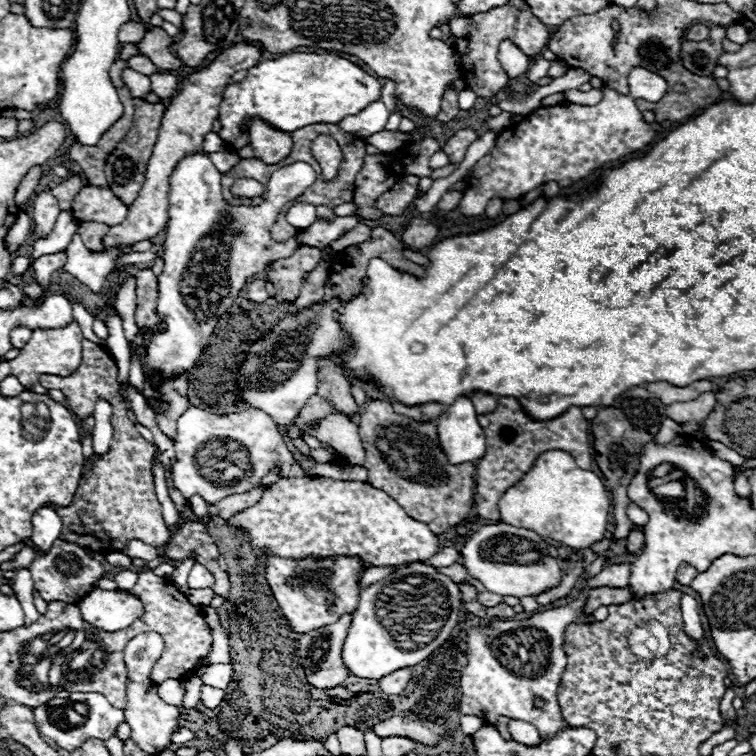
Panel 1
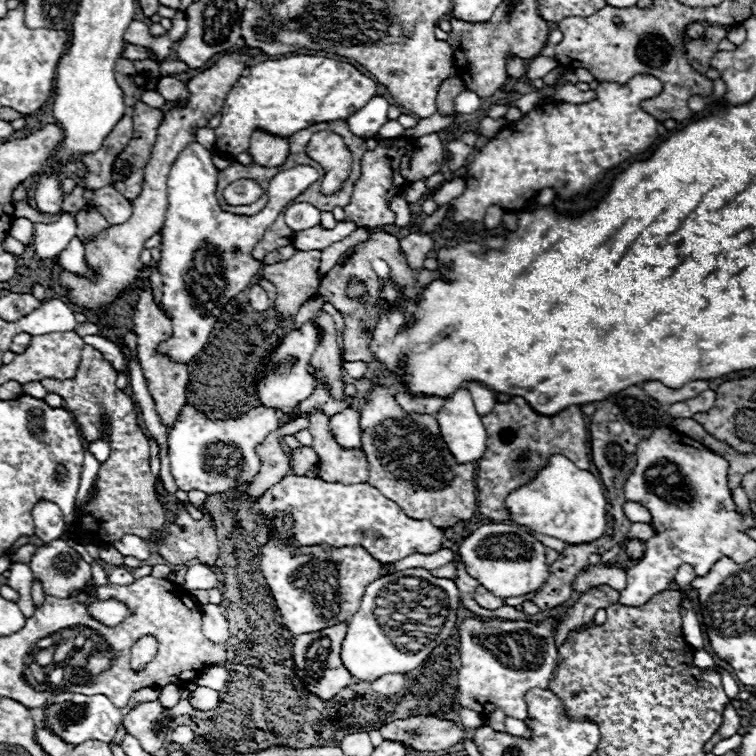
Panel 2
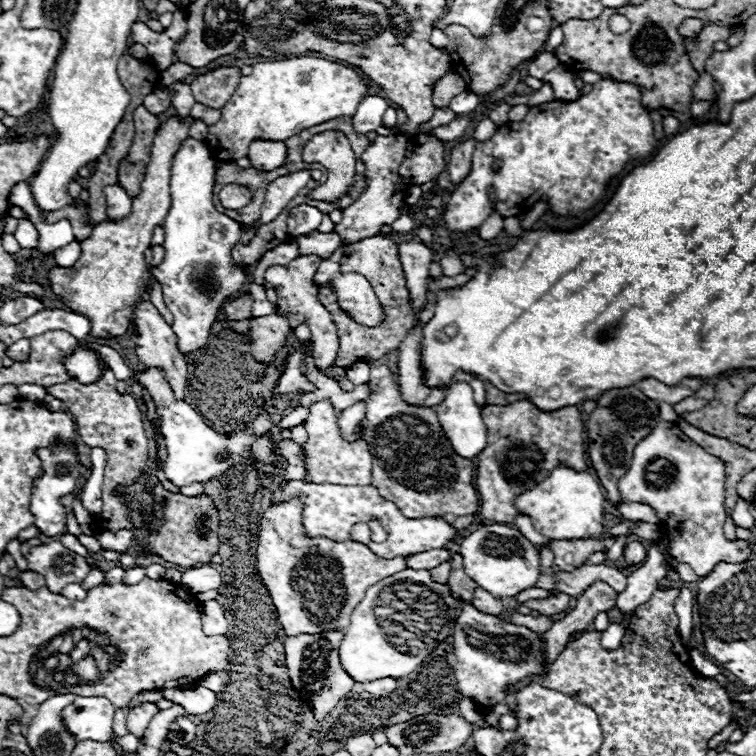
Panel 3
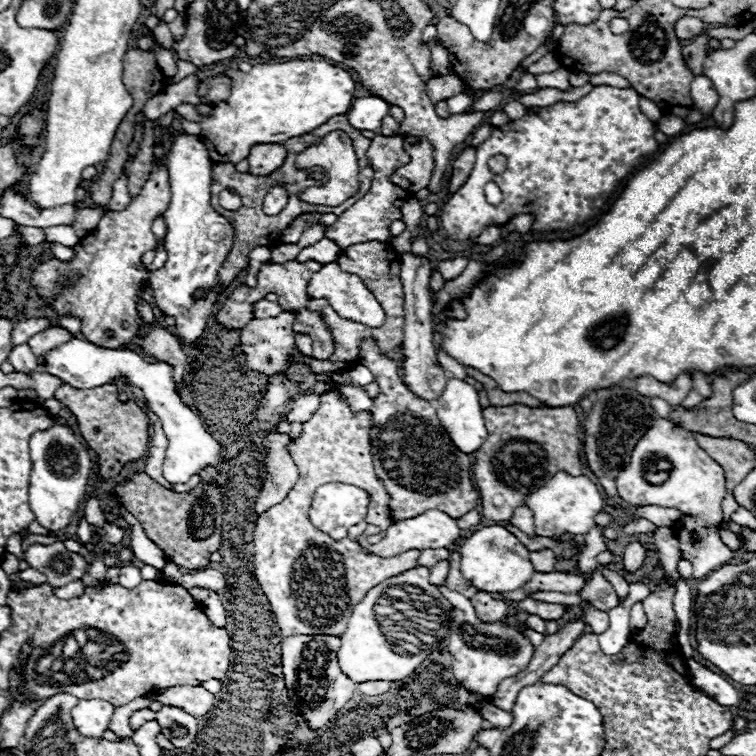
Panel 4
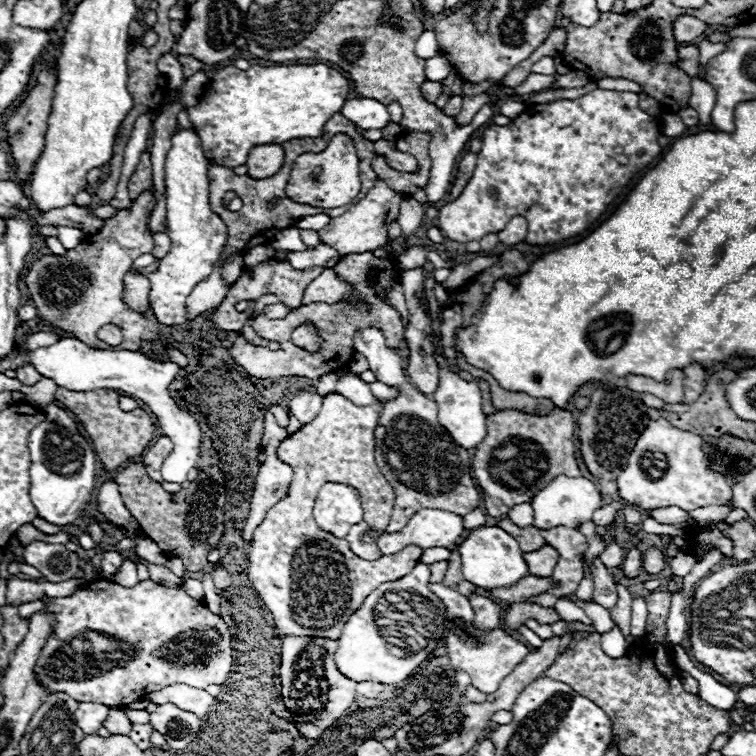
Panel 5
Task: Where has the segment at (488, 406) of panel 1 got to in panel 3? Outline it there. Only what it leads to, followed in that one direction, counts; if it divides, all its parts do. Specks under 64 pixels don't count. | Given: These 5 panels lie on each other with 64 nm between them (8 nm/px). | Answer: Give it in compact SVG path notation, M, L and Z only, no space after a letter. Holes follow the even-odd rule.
M458 370L455 378L458 381L468 383L471 386L474 392L474 399L477 405L480 407L480 409L483 409L487 405L486 390L481 380L470 376L470 374L462 372L462 370Z

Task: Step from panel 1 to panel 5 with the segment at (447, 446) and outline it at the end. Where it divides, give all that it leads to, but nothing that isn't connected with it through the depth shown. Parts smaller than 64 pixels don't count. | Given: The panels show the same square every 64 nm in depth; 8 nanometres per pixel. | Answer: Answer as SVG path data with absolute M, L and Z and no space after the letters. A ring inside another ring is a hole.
M434 352L434 356L436 356L438 366L440 366L440 386L438 386L436 394L434 394L434 400L436 400L436 406L438 406L440 424L444 428L448 428L448 432L456 440L456 444L460 444L466 450L472 450L486 436L486 422L484 422L484 412L482 412L480 388L478 388L476 382L466 382L458 374L452 374L446 368L446 364L442 362L442 358L438 356L438 352Z

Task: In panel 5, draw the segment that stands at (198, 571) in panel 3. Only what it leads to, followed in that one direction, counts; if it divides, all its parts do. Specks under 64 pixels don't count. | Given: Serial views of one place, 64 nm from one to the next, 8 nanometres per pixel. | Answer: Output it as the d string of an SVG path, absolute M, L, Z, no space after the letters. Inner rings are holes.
M222 568L210 572L210 576L212 576L212 582L214 582L214 586L218 590L224 590L224 588L228 588L232 584L232 576L226 570L222 570Z

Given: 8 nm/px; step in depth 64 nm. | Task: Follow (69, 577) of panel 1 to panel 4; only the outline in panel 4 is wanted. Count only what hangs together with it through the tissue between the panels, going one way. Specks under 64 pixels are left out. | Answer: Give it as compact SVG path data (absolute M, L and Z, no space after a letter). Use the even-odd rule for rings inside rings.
M62 542L54 544L32 544L26 552L26 562L30 568L46 574L48 584L52 588L60 588L68 582L82 580L88 570L88 562L70 550L64 548Z

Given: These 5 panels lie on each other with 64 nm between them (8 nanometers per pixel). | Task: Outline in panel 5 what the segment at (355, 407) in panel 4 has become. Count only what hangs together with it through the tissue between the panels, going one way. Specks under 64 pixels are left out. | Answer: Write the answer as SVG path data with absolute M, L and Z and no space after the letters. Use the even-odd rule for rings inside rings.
M346 368L346 376L338 380L336 384L336 392L346 396L352 404L360 404L360 406L370 406L376 402L376 398L372 396L370 392L370 384L362 382L356 374L352 374L348 368Z

